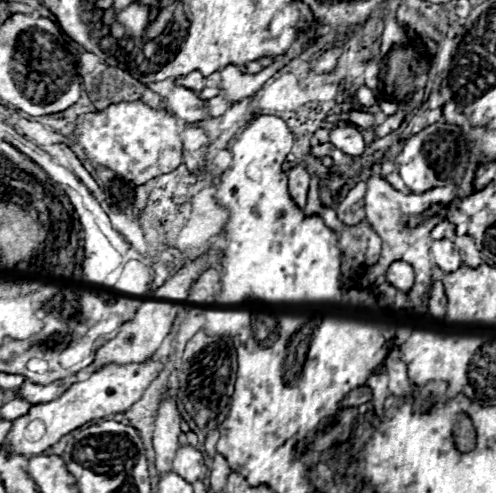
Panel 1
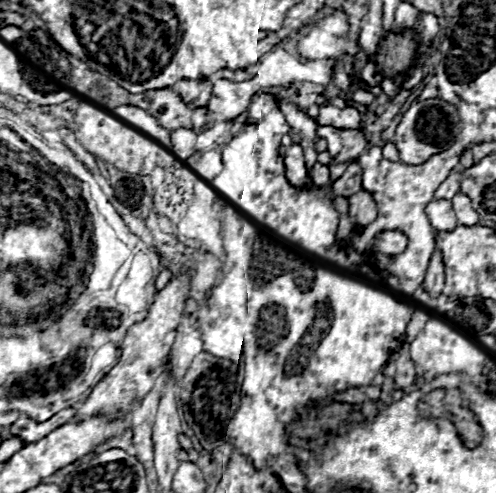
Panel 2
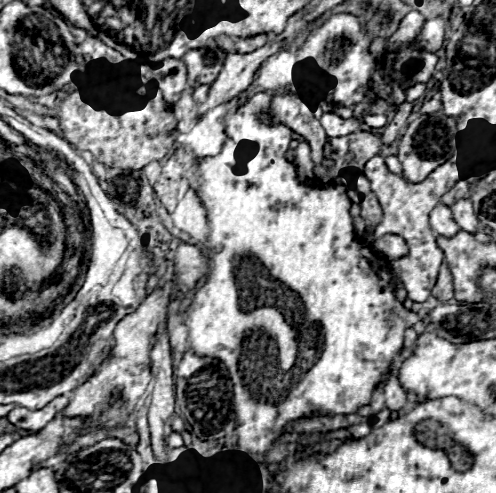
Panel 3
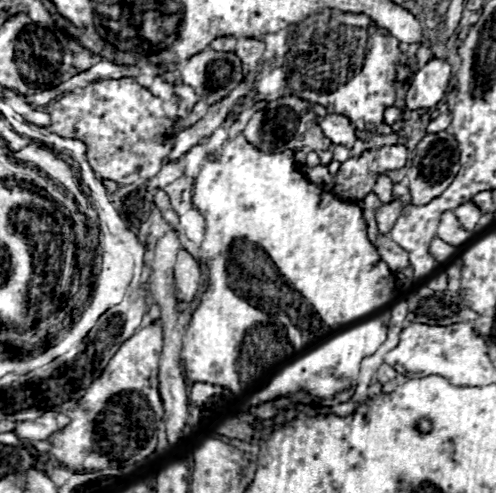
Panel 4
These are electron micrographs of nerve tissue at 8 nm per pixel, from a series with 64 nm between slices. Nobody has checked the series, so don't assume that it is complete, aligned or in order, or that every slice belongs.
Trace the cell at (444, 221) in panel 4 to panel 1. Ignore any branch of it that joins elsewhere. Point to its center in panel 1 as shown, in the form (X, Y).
(445, 254)

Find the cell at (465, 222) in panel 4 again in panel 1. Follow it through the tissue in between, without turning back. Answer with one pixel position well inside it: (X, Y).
(470, 256)

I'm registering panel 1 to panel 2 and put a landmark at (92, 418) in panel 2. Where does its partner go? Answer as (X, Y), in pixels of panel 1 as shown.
(91, 387)

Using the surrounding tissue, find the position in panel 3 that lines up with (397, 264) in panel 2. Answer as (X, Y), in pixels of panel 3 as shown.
(405, 268)

